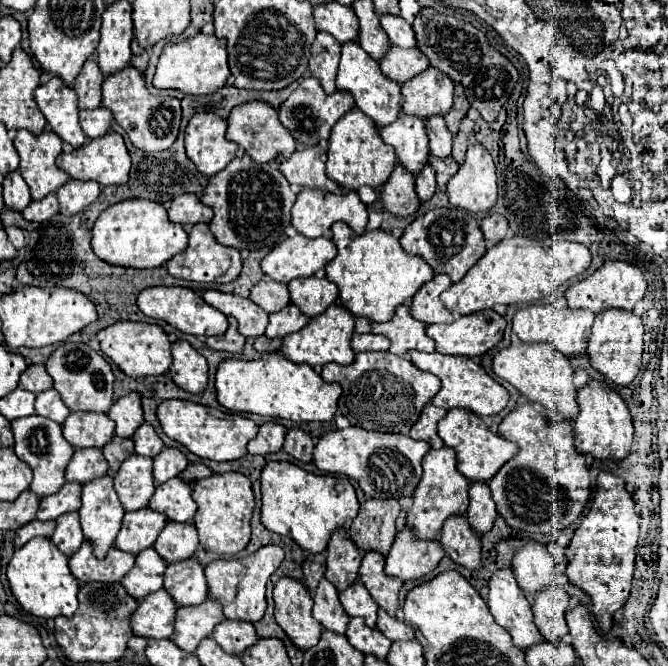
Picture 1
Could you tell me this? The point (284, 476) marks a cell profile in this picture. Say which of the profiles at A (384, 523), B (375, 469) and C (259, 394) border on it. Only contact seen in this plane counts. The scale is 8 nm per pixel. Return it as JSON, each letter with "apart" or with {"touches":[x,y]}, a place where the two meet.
{"A":{"touches":[355,517]},"B":{"touches":[338,475]},"C":"apart"}

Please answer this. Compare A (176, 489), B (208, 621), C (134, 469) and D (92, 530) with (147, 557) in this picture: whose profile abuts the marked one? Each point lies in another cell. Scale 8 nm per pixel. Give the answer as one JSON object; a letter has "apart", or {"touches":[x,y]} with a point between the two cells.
{"A":"apart","B":"apart","C":"apart","D":"apart"}

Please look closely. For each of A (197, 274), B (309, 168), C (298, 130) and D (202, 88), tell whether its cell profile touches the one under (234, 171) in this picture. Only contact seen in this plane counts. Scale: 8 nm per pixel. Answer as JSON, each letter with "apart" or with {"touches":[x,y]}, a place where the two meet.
{"A":{"touches":[221,243]},"B":{"touches":[284,176]},"C":"apart","D":"apart"}

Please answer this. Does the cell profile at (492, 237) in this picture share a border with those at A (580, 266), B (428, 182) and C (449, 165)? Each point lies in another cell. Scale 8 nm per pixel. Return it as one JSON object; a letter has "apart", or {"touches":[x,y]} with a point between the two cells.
{"A":{"touches":[499,241]},"B":"apart","C":"apart"}

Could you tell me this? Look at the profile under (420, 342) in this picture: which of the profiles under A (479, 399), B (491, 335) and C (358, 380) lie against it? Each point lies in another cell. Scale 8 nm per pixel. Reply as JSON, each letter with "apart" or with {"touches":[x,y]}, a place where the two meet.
{"A":{"touches":[420,351]},"B":{"touches":[431,338]},"C":{"touches":[396,354]}}

